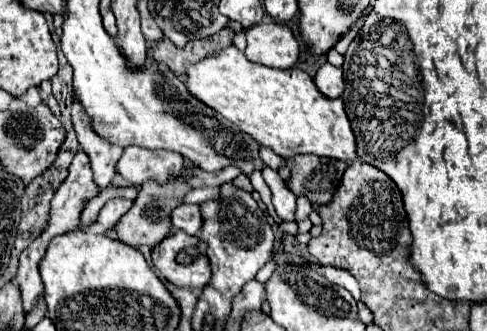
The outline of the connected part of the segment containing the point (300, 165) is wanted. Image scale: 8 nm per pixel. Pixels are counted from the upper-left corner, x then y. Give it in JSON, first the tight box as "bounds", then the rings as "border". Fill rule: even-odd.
{"bounds":[286,155,346,205],"border":[[[294,155],[288,161],[290,167],[290,179],[286,181],[286,187],[296,195],[304,195],[310,199],[310,203],[328,205],[336,193],[336,187],[340,185],[340,179],[346,171],[346,163],[338,159],[328,157],[316,157],[316,155]]]}

